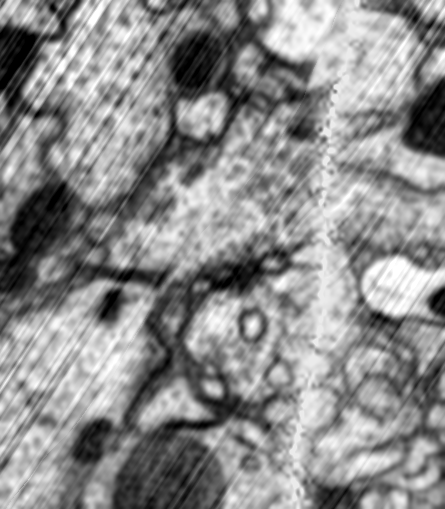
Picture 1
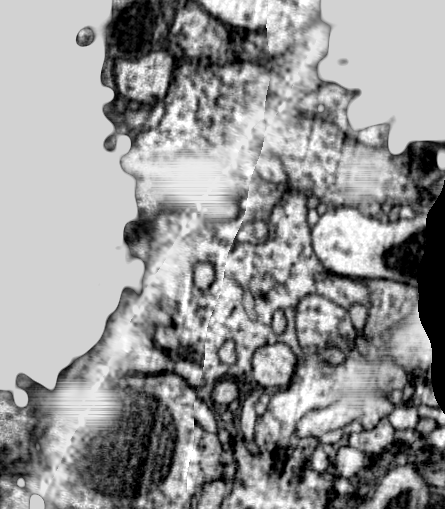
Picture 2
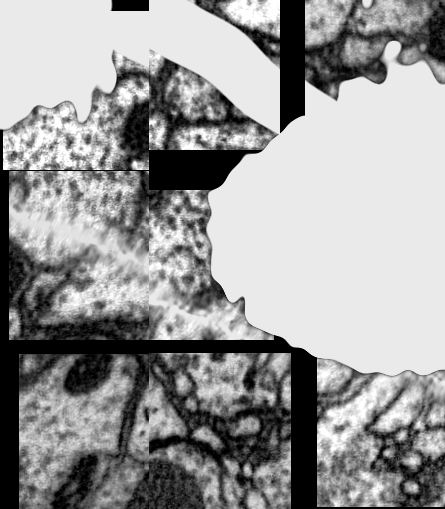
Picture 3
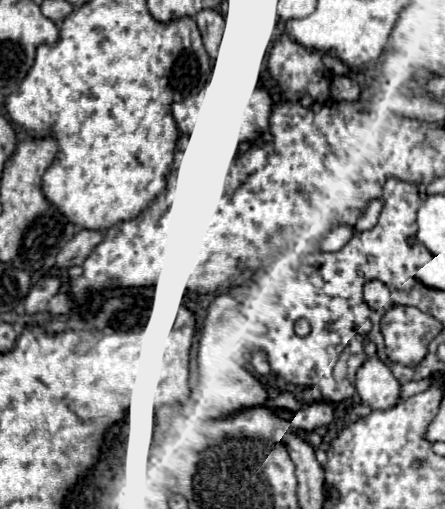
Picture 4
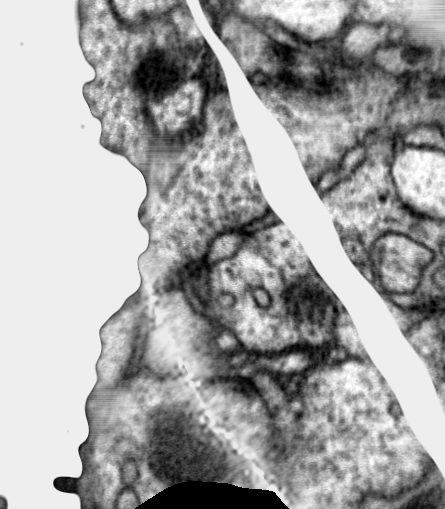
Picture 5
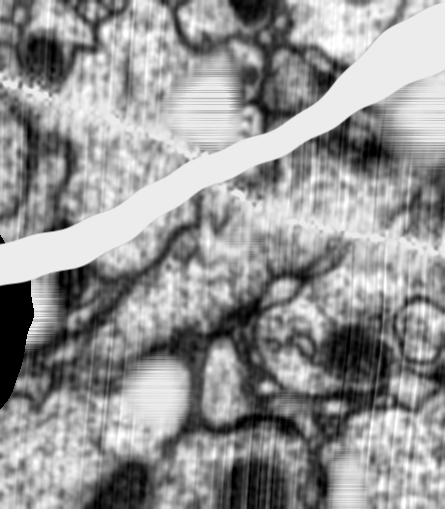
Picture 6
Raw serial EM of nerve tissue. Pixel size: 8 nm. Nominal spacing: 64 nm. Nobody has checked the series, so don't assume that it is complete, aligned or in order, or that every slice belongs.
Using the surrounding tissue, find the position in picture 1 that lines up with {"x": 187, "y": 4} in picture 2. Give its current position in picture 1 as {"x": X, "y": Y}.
{"x": 244, "y": 43}

